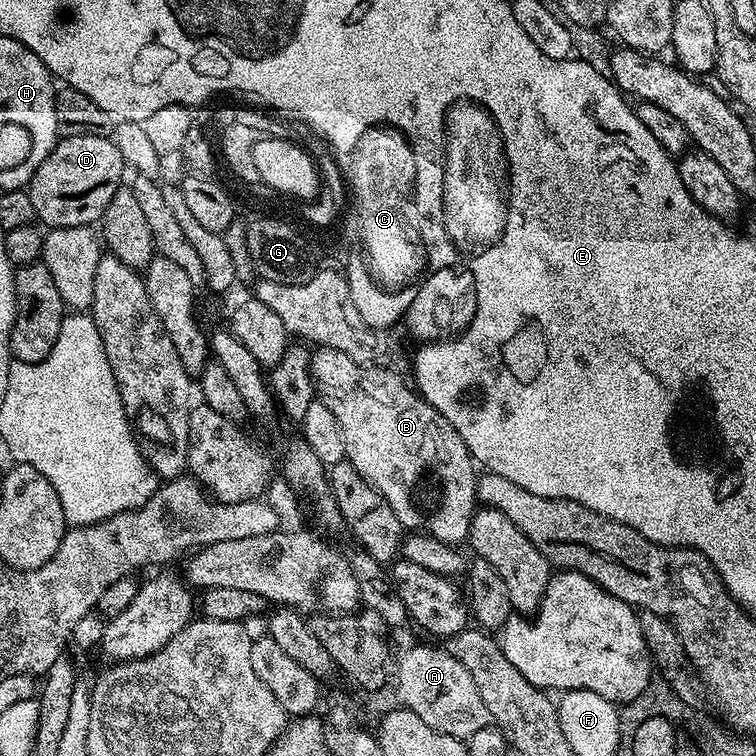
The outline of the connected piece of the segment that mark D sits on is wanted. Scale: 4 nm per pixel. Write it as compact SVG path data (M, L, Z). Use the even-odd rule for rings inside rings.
M104 134L66 136L57 139L50 154L34 170L26 185L30 202L34 202L36 220L49 229L86 228L101 219L106 206L122 187L120 179L126 163L114 140ZM44 223L44 224L43 224Z

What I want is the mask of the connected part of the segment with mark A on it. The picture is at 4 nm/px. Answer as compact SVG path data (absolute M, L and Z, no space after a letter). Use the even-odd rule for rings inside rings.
M416 644L406 649L400 656L400 665L397 668L395 665L394 684L395 680L399 703L418 714L418 718L434 730L467 741L468 737L478 734L478 730L489 727L486 702L482 702L482 694L478 694L478 686L474 686L470 670L466 670L466 666L462 666L462 662L443 647Z

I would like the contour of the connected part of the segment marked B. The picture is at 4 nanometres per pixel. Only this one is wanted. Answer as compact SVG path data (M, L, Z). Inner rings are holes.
M317 347L312 352L310 370L315 395L338 418L344 443L344 459L353 464L358 474L390 504L390 509L397 516L404 530L425 532L446 544L460 546L467 541L468 527L472 521L476 499L476 481L478 468L466 442L411 387L404 385L404 380L388 366L365 366L354 362L342 350Z

